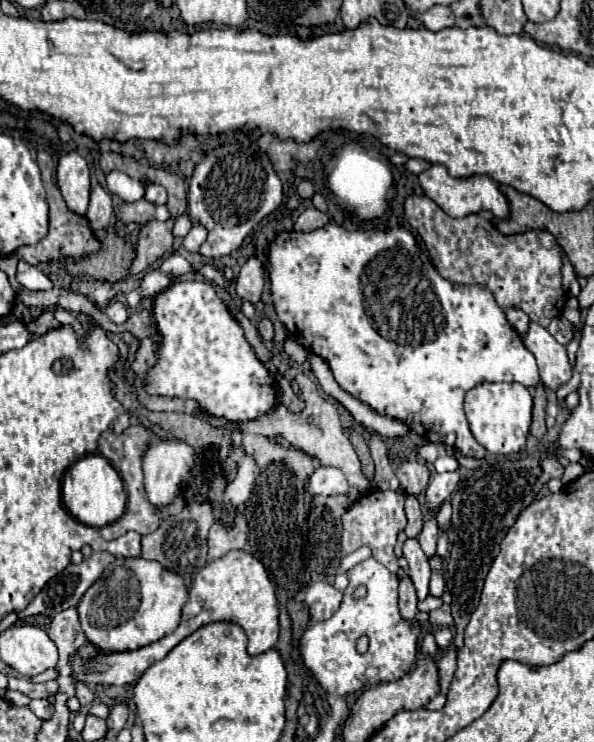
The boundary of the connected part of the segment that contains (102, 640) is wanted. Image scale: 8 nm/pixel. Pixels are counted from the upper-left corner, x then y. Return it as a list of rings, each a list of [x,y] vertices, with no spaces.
[[[117,558],[105,568],[105,574],[85,592],[77,612],[85,638],[103,654],[131,652],[171,634],[181,618],[181,606],[187,602],[183,578],[169,574],[159,562],[145,558]]]

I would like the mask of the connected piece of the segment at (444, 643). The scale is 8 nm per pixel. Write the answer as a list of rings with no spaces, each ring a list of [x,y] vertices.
[[[437,628],[437,632],[435,632],[435,640],[437,640],[437,646],[439,646],[441,650],[445,650],[445,648],[451,644],[451,640],[453,640],[453,632],[451,632],[451,628]]]

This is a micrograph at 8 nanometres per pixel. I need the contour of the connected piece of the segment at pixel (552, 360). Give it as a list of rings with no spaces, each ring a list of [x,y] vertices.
[[[529,322],[529,330],[523,336],[523,342],[537,358],[537,368],[545,388],[557,390],[571,378],[571,364],[567,360],[565,346],[561,346],[543,326]]]

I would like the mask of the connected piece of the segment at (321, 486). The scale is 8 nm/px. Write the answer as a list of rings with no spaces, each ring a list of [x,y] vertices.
[[[319,466],[313,476],[309,478],[309,488],[307,492],[311,496],[325,494],[325,496],[335,496],[335,494],[347,494],[349,482],[345,474],[339,468],[333,466]]]

